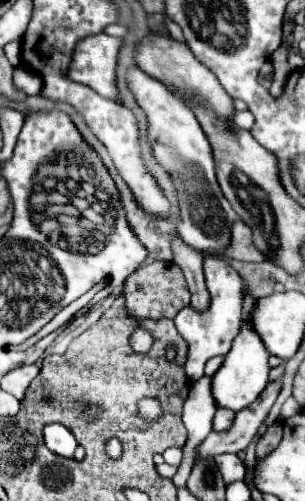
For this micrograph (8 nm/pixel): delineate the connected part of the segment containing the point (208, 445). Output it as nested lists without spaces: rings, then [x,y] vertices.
[[[281,380],[267,384],[267,388],[261,392],[261,396],[251,406],[243,408],[241,412],[237,412],[235,422],[227,432],[221,432],[221,434],[211,432],[197,446],[193,462],[199,462],[203,458],[217,456],[217,454],[223,454],[223,452],[237,454],[237,452],[245,450],[247,444],[257,436],[257,430],[263,424],[265,416],[269,414],[273,402],[277,400],[279,390],[281,390]]]

